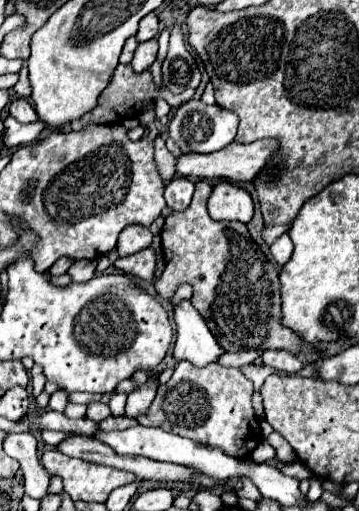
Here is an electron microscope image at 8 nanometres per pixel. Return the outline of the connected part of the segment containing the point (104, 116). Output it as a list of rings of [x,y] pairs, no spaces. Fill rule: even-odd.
[[[118,65],[110,85],[102,91],[102,97],[98,99],[98,107],[92,109],[90,113],[86,113],[86,117],[82,117],[82,121],[74,121],[70,127],[72,131],[82,131],[90,125],[122,125],[124,119],[138,119],[142,109],[148,103],[156,103],[158,97],[162,97],[172,109],[178,109],[182,103],[190,101],[194,97],[196,89],[186,89],[184,93],[174,95],[172,91],[168,91],[166,87],[156,87],[152,73],[150,71],[142,71],[142,73],[134,73],[130,65]]]

